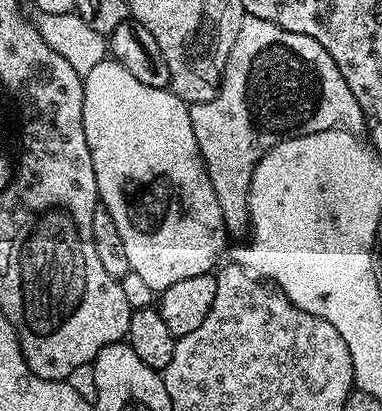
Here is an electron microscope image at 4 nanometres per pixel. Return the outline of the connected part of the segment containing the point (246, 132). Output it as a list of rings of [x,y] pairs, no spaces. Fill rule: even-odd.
[[[245,17],[239,28],[239,36],[235,36],[235,45],[231,48],[231,56],[227,56],[225,75],[221,78],[219,92],[211,100],[206,102],[194,102],[189,106],[191,116],[191,132],[195,132],[195,144],[199,144],[201,158],[205,161],[207,176],[211,180],[211,188],[215,188],[215,200],[219,200],[219,212],[223,212],[223,224],[226,235],[244,235],[249,230],[249,185],[254,168],[259,159],[273,146],[278,146],[286,138],[295,138],[302,134],[312,134],[315,130],[336,130],[338,128],[350,132],[365,130],[365,114],[359,108],[359,100],[355,100],[355,92],[347,88],[347,80],[343,80],[343,72],[331,60],[327,48],[319,44],[319,40],[311,40],[311,36],[303,36],[299,32],[287,32],[287,28],[279,28],[279,24],[271,24],[271,20],[259,20],[258,18]]]

